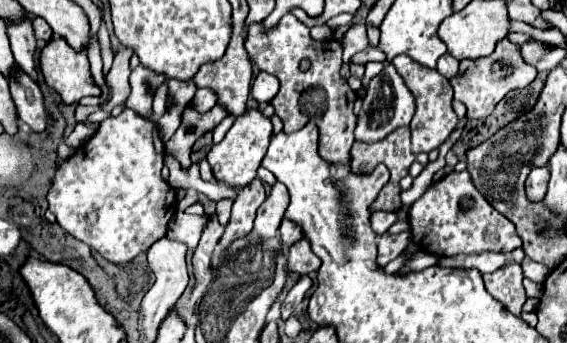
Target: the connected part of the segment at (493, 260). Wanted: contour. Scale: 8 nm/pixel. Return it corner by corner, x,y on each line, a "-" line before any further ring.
478,252
478,254
468,254
468,256
440,258
440,266
450,266
450,268
476,268
482,274
496,272
504,264
508,264
508,256
504,252

